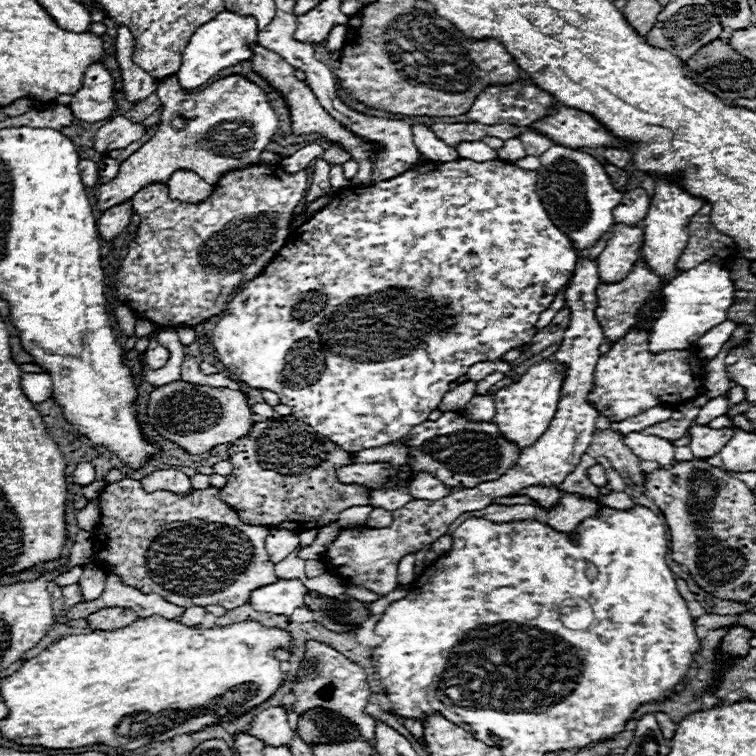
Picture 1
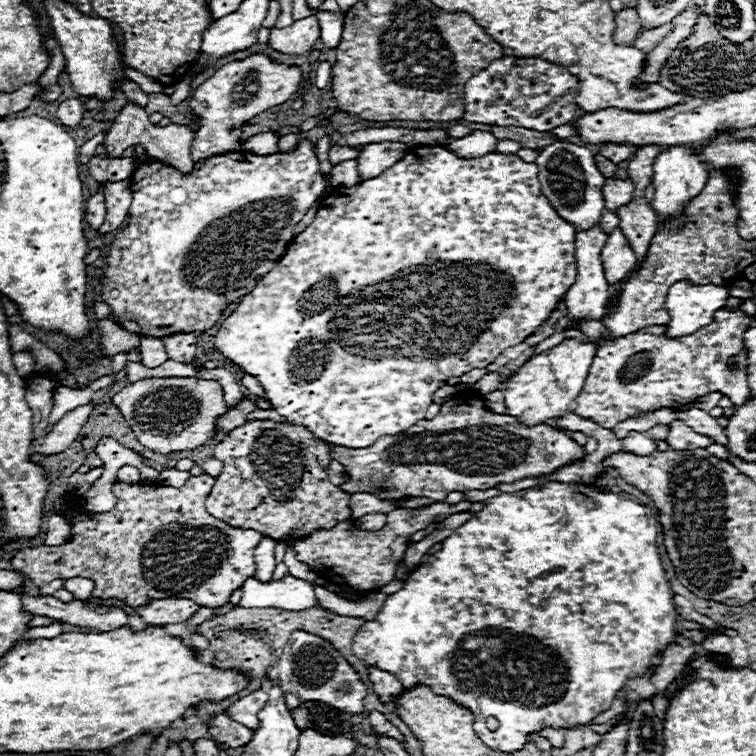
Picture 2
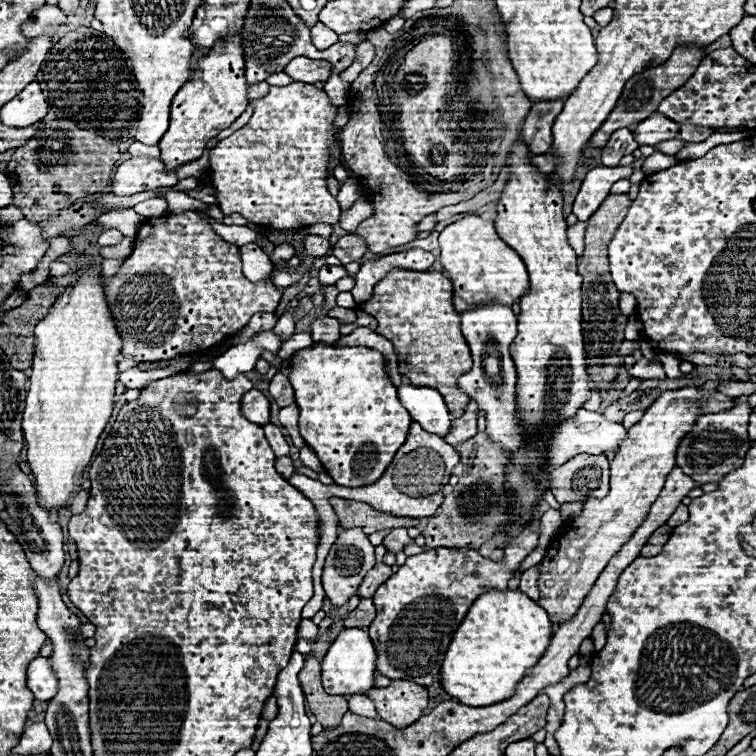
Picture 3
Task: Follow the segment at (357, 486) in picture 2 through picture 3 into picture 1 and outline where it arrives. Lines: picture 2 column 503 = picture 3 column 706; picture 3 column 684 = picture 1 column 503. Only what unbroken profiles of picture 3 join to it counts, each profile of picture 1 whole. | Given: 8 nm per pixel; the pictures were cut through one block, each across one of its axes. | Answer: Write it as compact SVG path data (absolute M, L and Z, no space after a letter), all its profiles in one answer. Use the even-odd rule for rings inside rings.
M442 412L438 420L418 424L402 438L408 446L408 466L412 474L428 472L446 488L472 488L476 484L496 480L508 468L516 466L520 448L506 440L494 422L470 422L460 412Z

